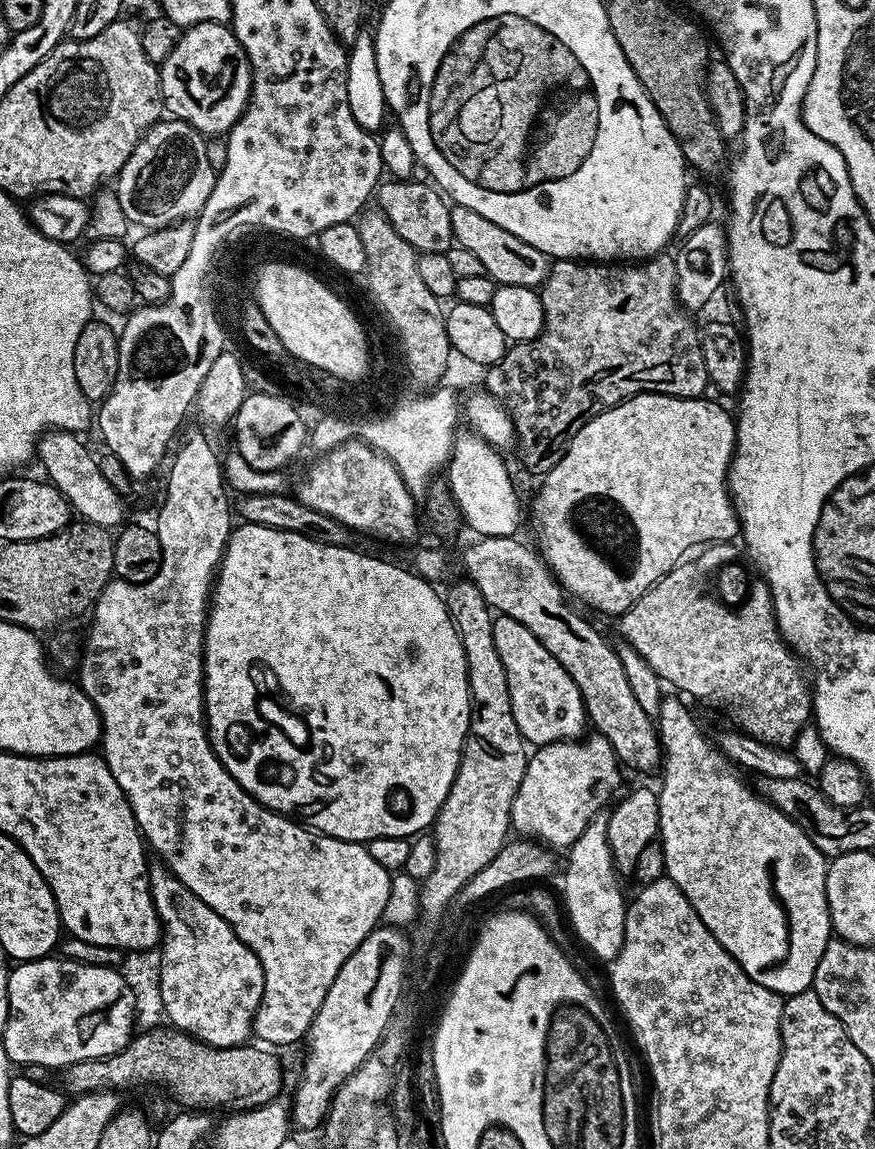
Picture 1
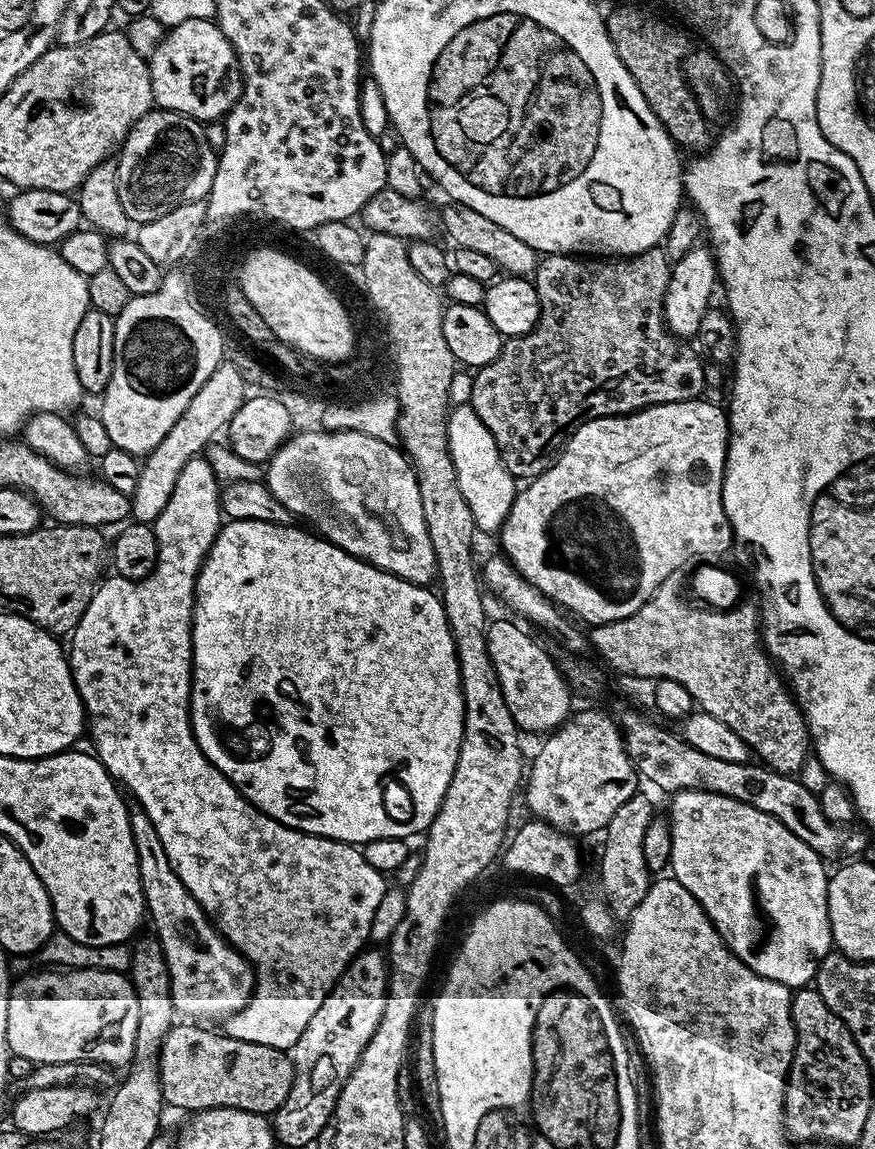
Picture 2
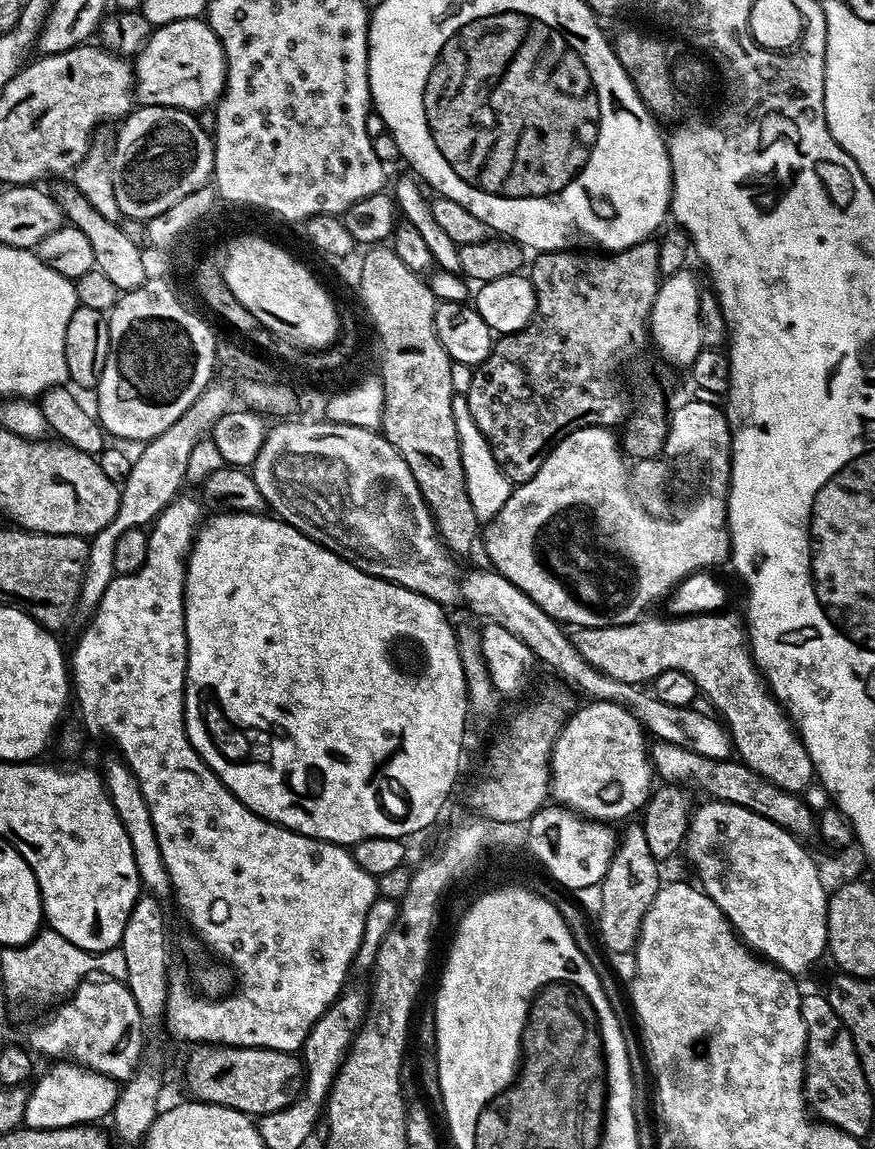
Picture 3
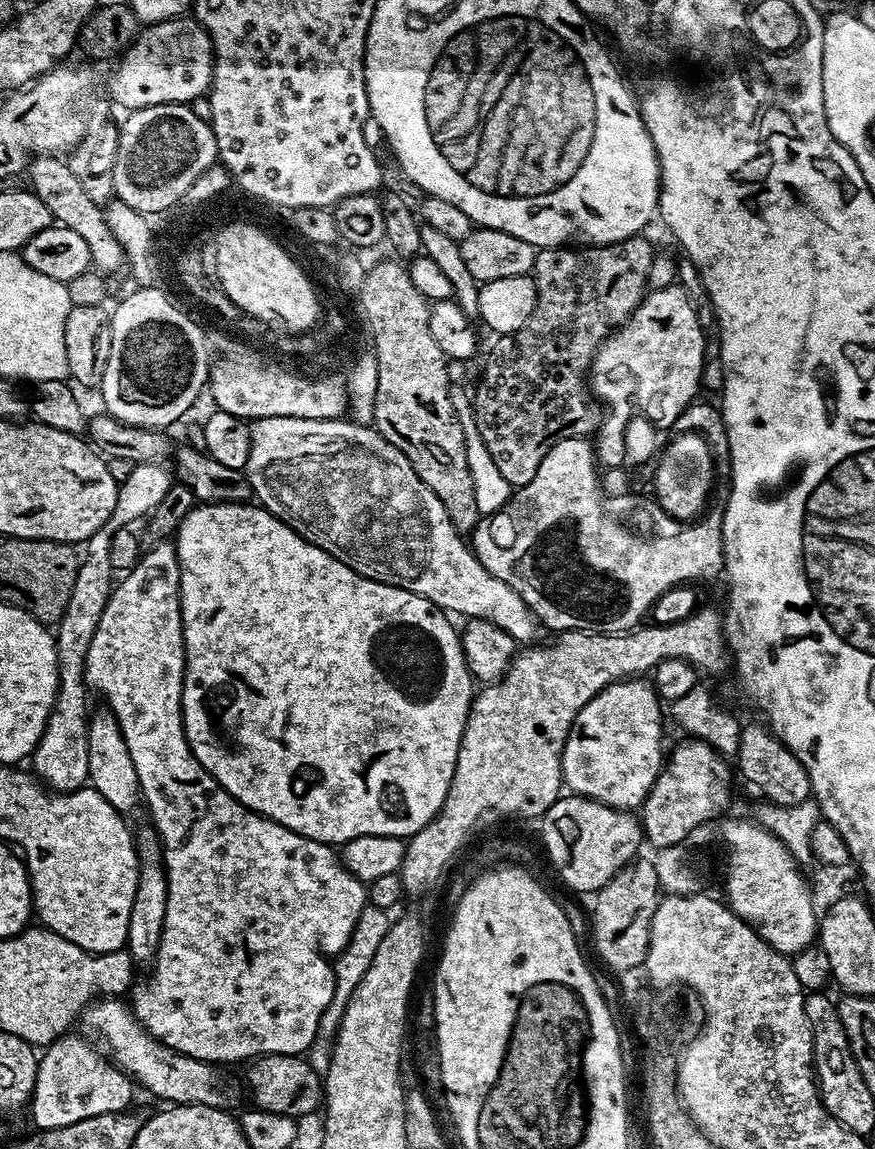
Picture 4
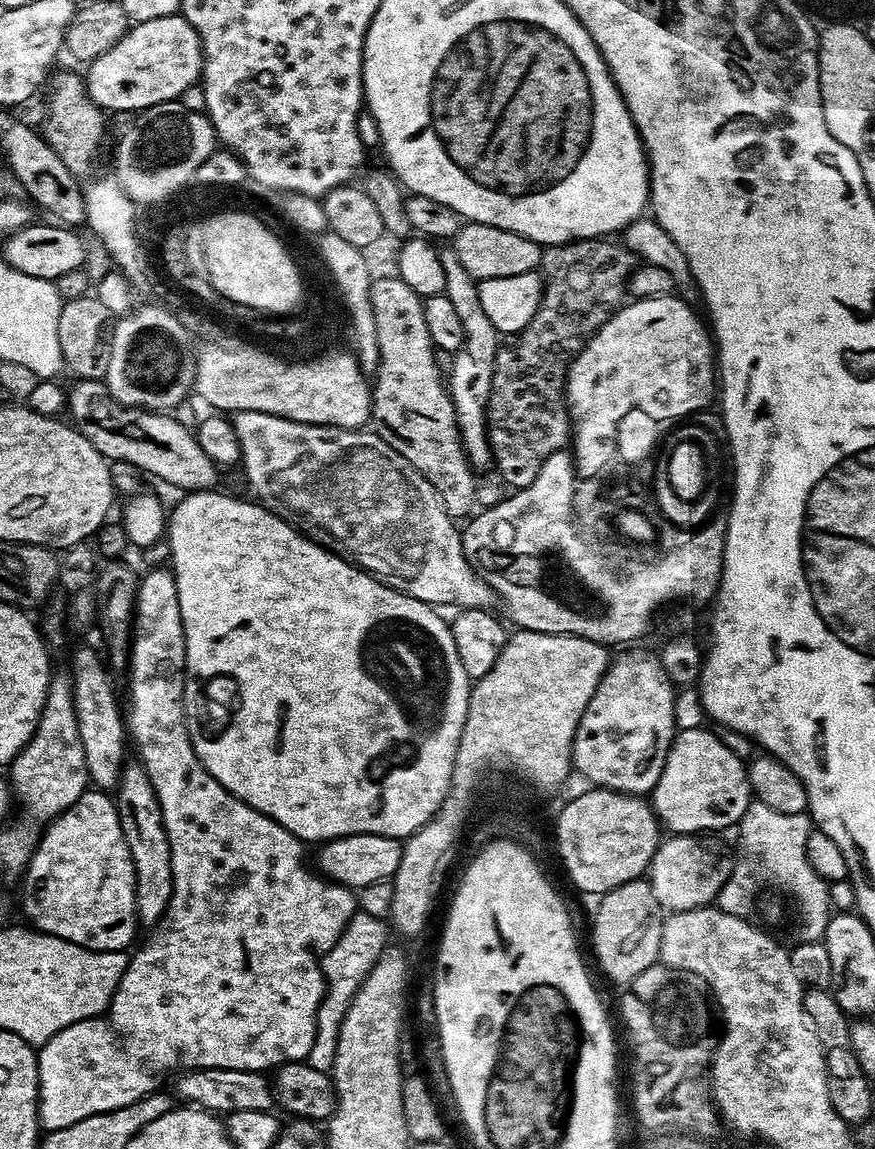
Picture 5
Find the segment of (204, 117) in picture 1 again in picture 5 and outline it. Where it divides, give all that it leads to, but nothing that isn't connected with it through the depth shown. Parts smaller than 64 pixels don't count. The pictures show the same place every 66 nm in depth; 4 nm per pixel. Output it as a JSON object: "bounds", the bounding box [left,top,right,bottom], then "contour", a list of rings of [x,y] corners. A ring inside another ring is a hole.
{"bounds":[86,14,204,113],"contour":[[[183,14],[166,18],[150,18],[141,24],[133,23],[128,32],[120,39],[118,46],[106,50],[102,58],[92,61],[86,68],[87,96],[96,106],[113,112],[139,113],[145,108],[175,100],[184,90],[195,85],[204,71],[204,51],[198,34]]]}

